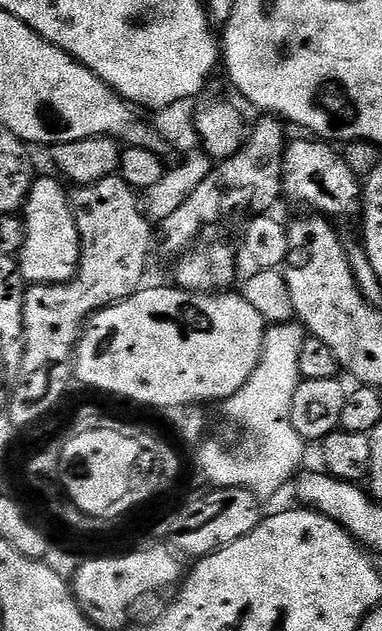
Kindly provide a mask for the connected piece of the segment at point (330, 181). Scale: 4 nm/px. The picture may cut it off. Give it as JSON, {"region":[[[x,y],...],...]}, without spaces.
{"region":[[[315,138],[296,140],[287,145],[284,150],[284,191],[285,197],[289,196],[296,204],[305,204],[305,209],[319,214],[325,218],[332,216],[352,216],[362,208],[362,184],[344,161],[343,155],[331,143],[321,142]]]}

